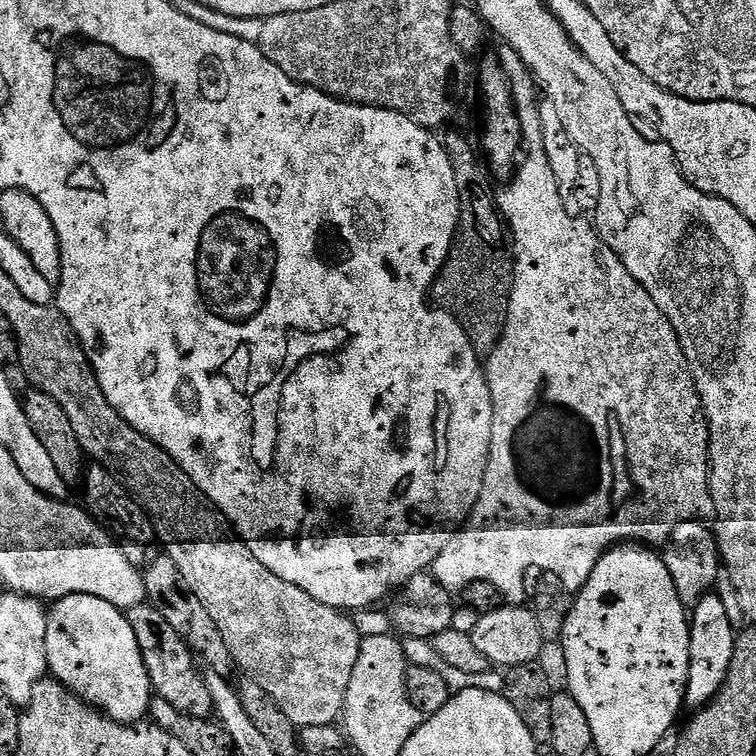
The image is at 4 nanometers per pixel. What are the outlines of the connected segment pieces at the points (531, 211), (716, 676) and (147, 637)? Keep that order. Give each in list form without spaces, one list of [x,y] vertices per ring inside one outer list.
[[[501,43],[499,47],[500,67],[504,69],[508,85],[512,88],[512,97],[516,103],[516,116],[520,119],[522,148],[525,153],[528,151],[528,157],[525,160],[523,157],[519,161],[511,177],[513,180],[501,192],[500,189],[498,192],[498,207],[507,231],[510,233],[510,247],[514,261],[512,292],[508,296],[508,317],[504,323],[504,332],[500,336],[500,341],[496,343],[496,349],[486,360],[486,375],[490,386],[494,422],[492,423],[484,489],[462,527],[449,535],[442,554],[438,554],[430,572],[450,593],[463,593],[464,587],[470,582],[490,582],[493,586],[498,586],[498,590],[509,605],[520,606],[525,603],[524,575],[531,568],[553,572],[560,579],[561,586],[564,587],[561,589],[565,593],[575,594],[586,586],[590,574],[594,574],[594,566],[598,566],[598,562],[609,548],[621,542],[643,542],[648,546],[663,545],[678,525],[703,517],[700,515],[711,509],[712,495],[708,485],[710,467],[708,463],[708,423],[704,417],[704,408],[700,404],[700,395],[692,377],[692,370],[688,367],[688,359],[684,356],[674,326],[666,318],[666,314],[658,310],[654,298],[646,294],[646,290],[633,278],[630,270],[622,266],[618,254],[614,254],[614,250],[610,250],[602,243],[595,227],[587,219],[567,216],[559,198],[558,182],[555,181],[550,162],[547,161],[546,146],[543,145],[538,85],[532,79],[532,72],[522,62],[522,58],[518,58],[518,54],[509,44]]]
[[[712,592],[704,596],[692,610],[689,628],[691,664],[684,698],[689,709],[699,710],[715,698],[722,682],[726,682],[730,659],[733,658],[736,630],[729,620],[723,597]]]
[[[146,602],[127,609],[126,615],[130,626],[134,629],[135,637],[138,638],[155,697],[166,700],[182,714],[209,719],[213,713],[213,698],[210,697],[204,676],[196,668],[198,662],[189,645],[174,630],[170,622]]]

